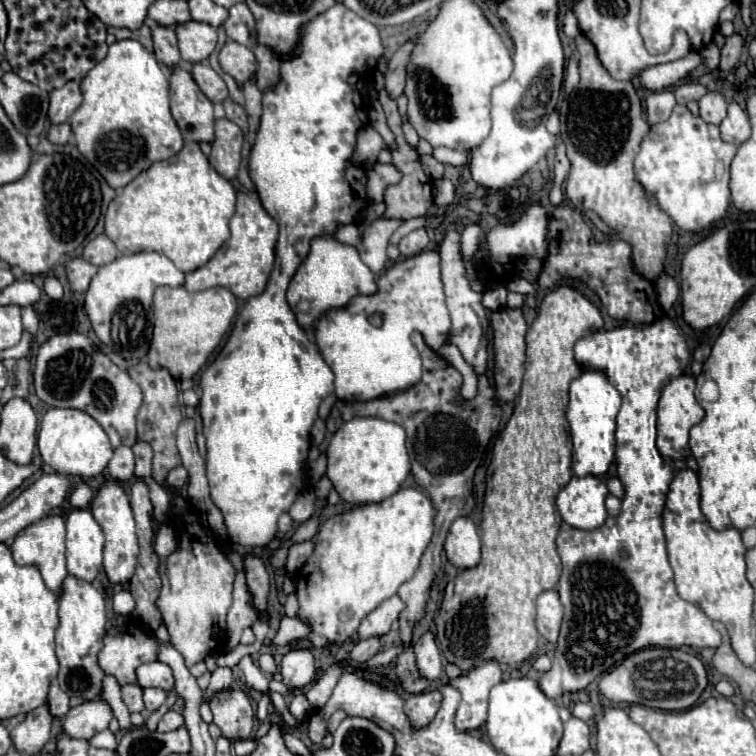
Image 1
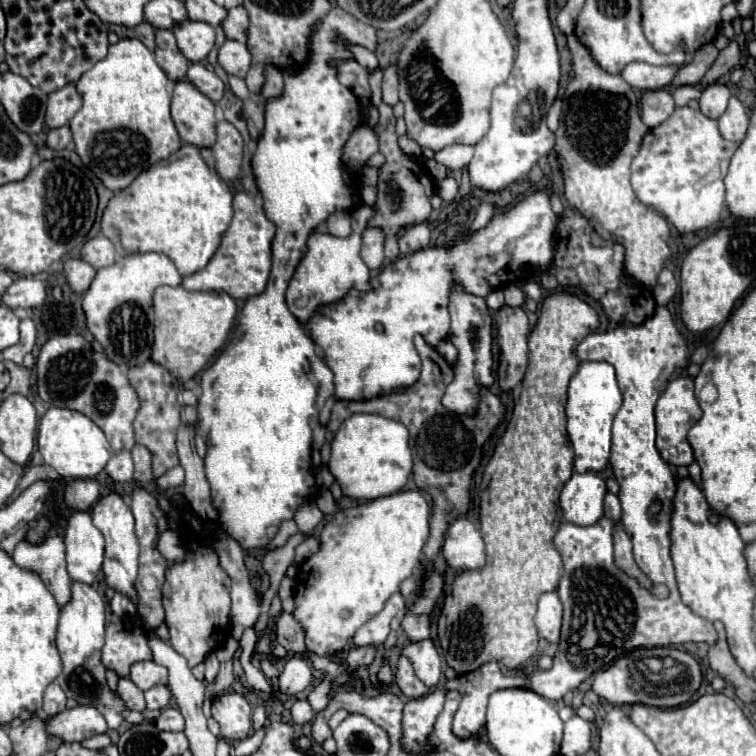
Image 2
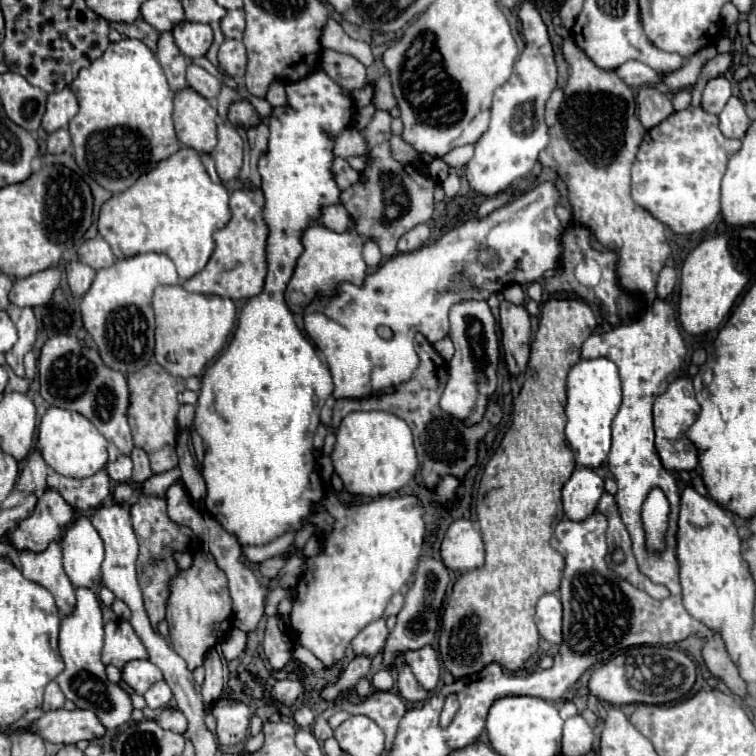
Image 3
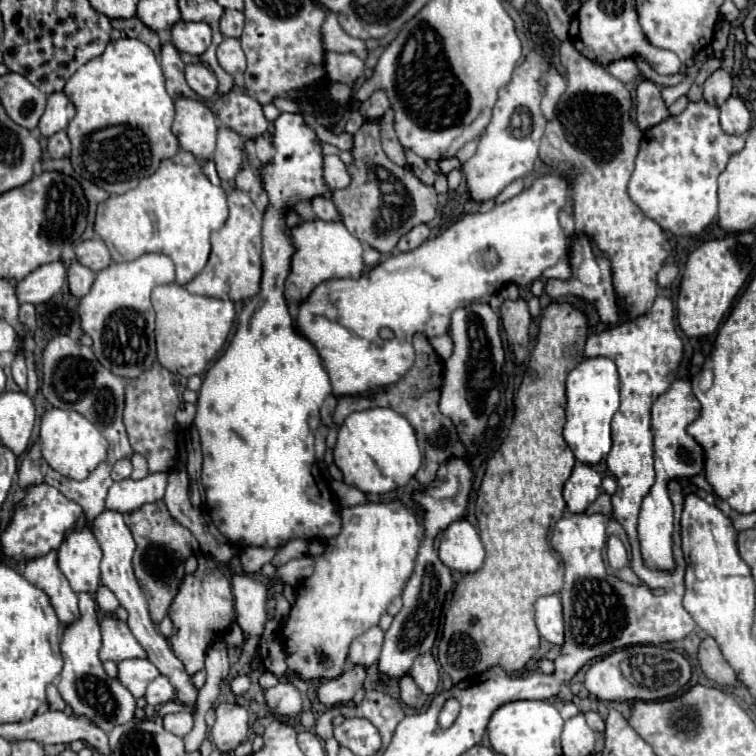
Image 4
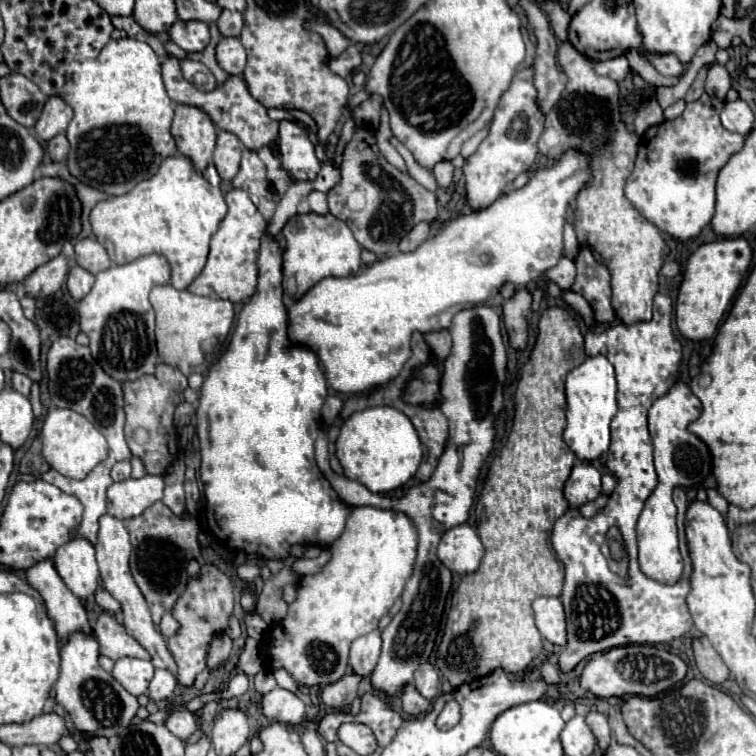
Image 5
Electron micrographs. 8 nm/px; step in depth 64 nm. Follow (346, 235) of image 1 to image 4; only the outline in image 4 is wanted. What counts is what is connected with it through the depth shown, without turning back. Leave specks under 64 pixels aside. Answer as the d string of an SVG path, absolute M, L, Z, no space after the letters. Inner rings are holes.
M324 196L312 198L312 210L314 210L314 214L316 214L318 218L322 218L322 220L340 220L340 214L338 214L338 210L334 208L334 204L332 204L328 198L324 198Z

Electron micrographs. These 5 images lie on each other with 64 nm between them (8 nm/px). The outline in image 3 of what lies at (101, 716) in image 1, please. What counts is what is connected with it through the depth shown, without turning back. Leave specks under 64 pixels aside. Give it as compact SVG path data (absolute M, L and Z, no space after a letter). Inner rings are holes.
M52 710L44 712L38 720L30 722L30 730L36 730L40 738L52 744L76 744L78 740L94 742L106 734L94 712L90 710Z

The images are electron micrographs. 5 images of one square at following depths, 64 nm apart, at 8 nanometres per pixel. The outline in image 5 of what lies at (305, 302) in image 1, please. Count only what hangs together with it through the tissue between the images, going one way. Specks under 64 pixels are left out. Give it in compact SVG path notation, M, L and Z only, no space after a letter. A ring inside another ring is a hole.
M296 214L282 228L284 242L284 290L294 300L302 298L316 282L326 276L354 276L360 270L360 244L350 228L332 214Z

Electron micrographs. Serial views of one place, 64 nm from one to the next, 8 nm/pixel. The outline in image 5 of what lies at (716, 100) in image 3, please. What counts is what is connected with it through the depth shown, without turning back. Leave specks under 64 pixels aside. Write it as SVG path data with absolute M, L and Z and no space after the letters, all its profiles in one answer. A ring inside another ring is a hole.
M718 62L710 64L708 76L706 76L706 92L710 96L716 96L716 98L724 100L728 88L730 88L730 74L728 74L728 70L722 64L718 64Z

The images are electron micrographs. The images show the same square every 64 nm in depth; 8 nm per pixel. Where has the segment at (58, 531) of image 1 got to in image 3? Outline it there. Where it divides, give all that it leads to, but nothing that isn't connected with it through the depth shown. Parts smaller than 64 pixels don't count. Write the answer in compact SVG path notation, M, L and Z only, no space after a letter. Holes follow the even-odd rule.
M52 542L44 552L20 552L20 564L24 578L40 582L56 600L56 606L62 616L72 614L76 606L74 586L70 584L62 568L62 548L58 542Z

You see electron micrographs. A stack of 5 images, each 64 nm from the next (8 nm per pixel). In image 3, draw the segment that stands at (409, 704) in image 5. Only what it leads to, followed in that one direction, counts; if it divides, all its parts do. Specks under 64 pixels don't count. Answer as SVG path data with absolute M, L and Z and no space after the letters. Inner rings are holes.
M402 664L398 672L398 688L400 688L400 696L408 702L424 702L428 698L428 692L418 684L408 664Z

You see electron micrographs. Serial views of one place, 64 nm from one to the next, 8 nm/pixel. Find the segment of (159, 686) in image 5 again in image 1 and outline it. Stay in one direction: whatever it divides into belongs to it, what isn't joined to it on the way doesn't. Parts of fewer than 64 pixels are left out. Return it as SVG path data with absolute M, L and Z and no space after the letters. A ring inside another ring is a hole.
M146 688L144 690L144 704L148 712L156 712L164 702L166 702L168 692L160 690L160 688Z

